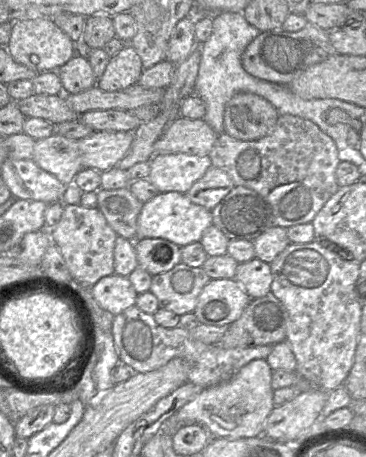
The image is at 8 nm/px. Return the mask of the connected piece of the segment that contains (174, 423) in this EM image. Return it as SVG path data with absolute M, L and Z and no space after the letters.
M253 360L243 366L231 379L218 385L203 389L169 417L158 433L174 435L186 425L199 424L212 437L241 439L261 436L264 421L273 410L273 392L271 387L272 369L266 360Z

